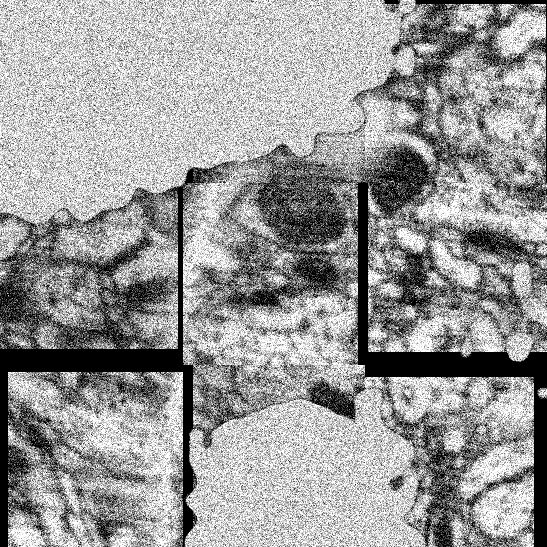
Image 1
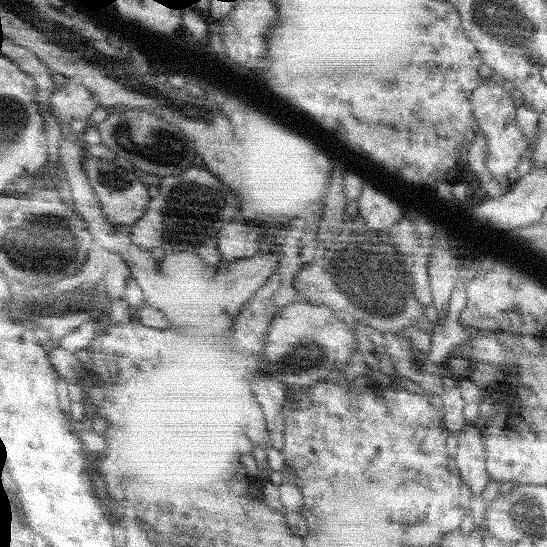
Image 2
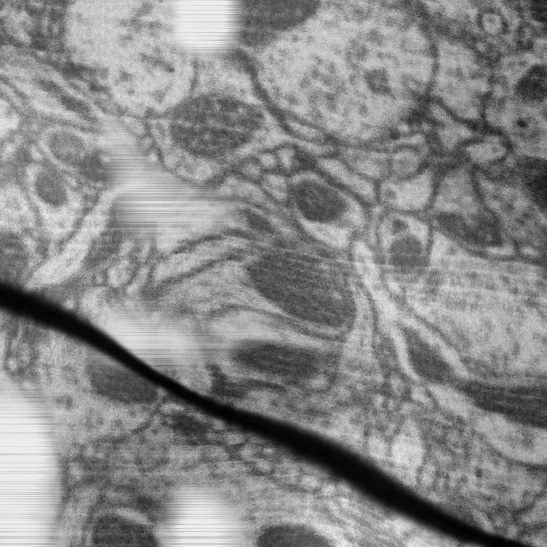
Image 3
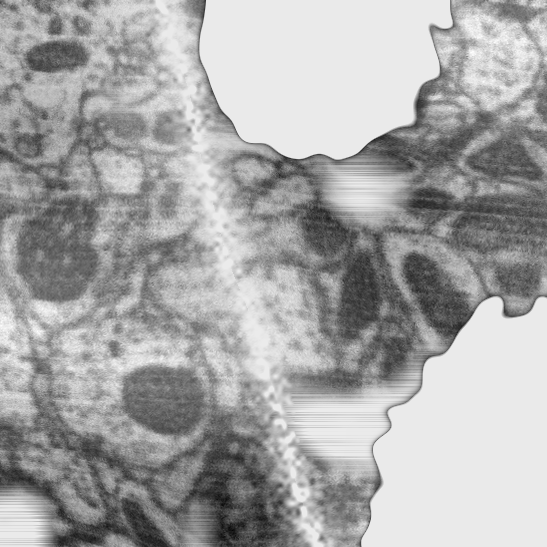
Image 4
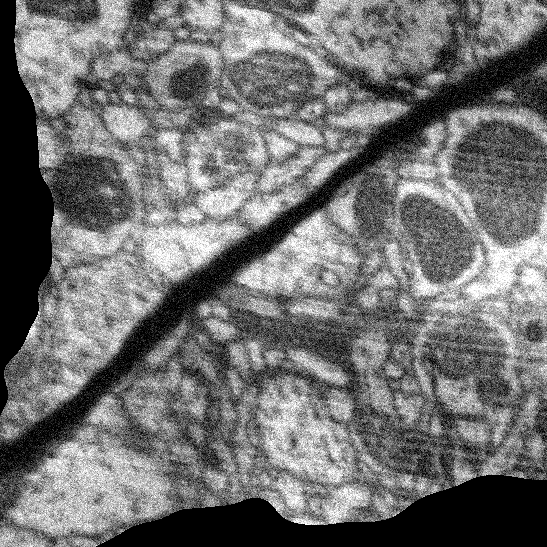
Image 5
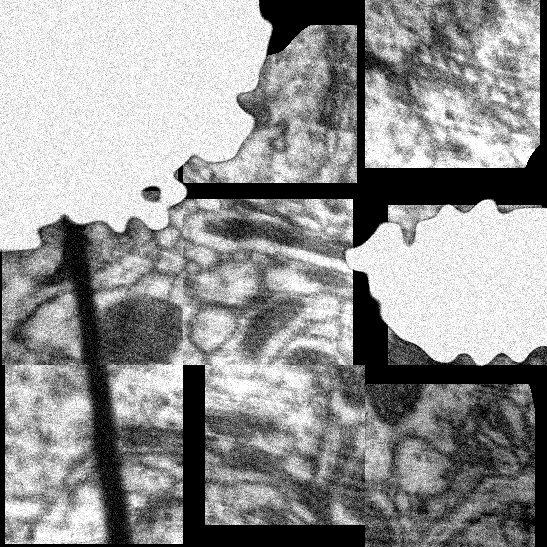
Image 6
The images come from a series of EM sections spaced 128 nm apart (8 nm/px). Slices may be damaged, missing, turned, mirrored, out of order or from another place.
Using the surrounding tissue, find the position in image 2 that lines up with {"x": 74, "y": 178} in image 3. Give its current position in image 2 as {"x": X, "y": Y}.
{"x": 141, "y": 165}

